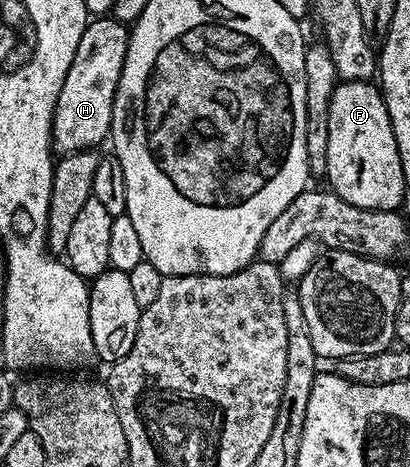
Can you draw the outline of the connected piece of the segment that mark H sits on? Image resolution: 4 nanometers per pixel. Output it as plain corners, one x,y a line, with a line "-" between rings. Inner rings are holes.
94,18
87,23
80,46
76,46
76,58
72,58
72,66
68,66
68,78
64,78
54,111
52,144
59,153
94,150
99,147
97,144
101,140
109,137
116,86
124,70
129,41
127,25
118,20

